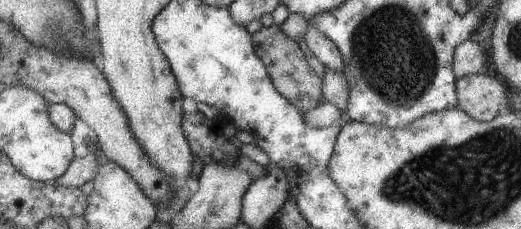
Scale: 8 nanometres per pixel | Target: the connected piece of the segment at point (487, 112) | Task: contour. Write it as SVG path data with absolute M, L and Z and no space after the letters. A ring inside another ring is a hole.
M471 74L456 81L458 109L477 121L494 119L501 106L505 106L505 88L491 76Z

